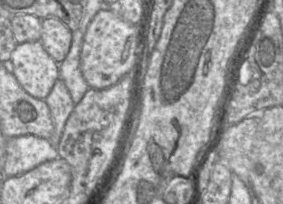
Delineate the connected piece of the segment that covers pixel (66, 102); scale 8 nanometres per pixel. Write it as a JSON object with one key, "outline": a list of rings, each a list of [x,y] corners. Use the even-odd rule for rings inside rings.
{"outline":[[[60,78],[55,82],[45,101],[50,109],[54,124],[53,134],[48,140],[54,147],[57,147],[66,121],[74,109],[75,104],[64,81]]]}

